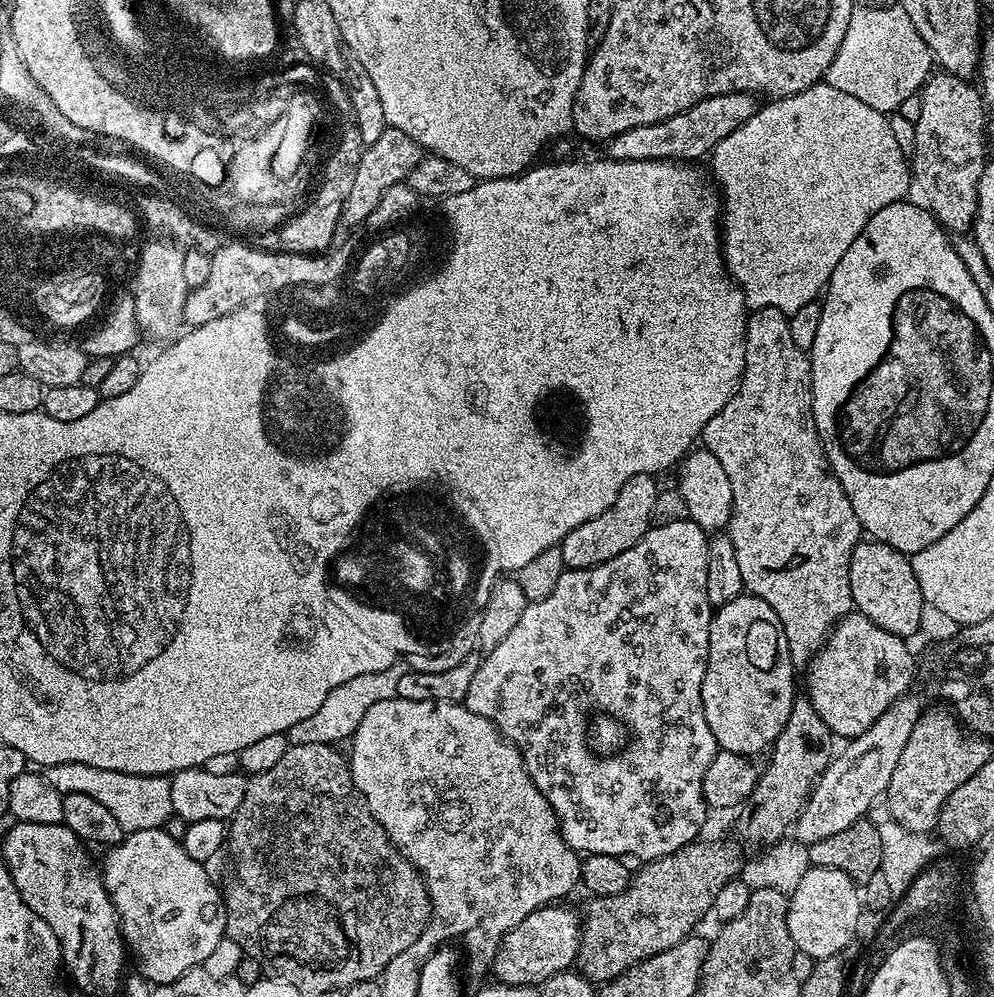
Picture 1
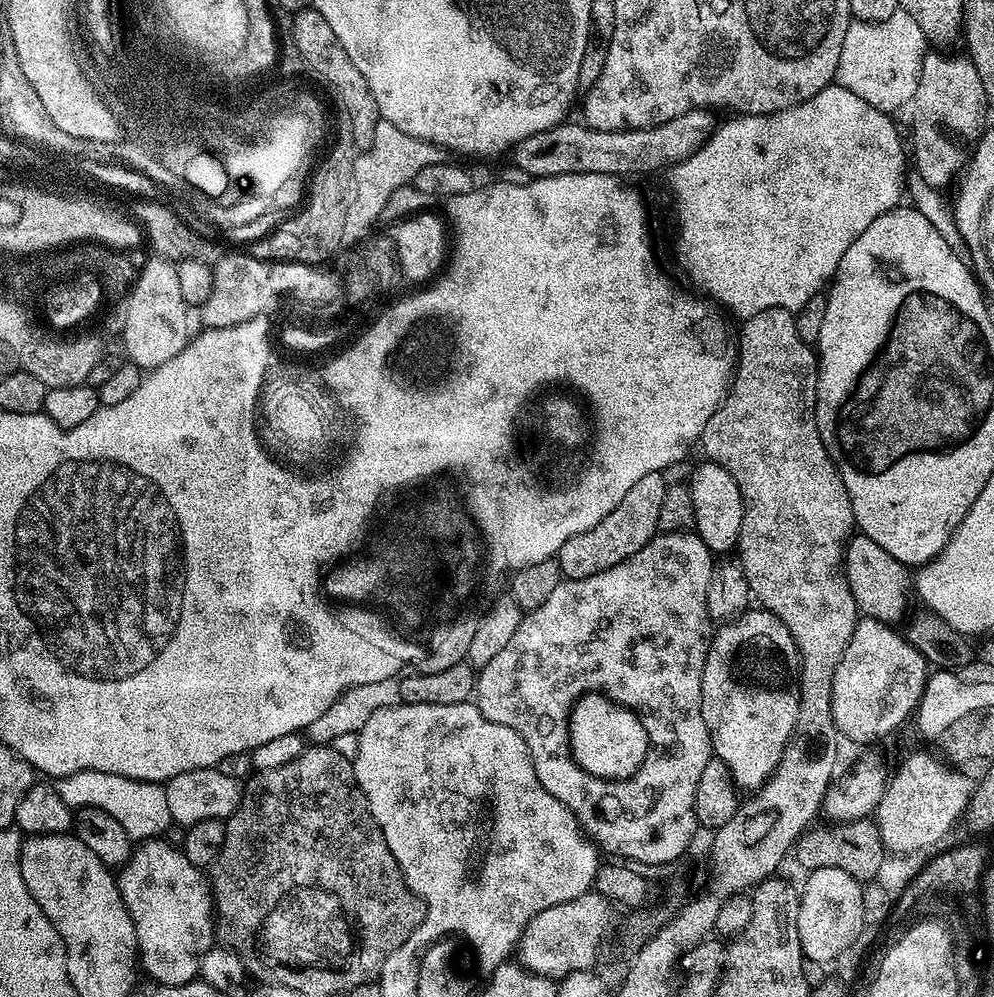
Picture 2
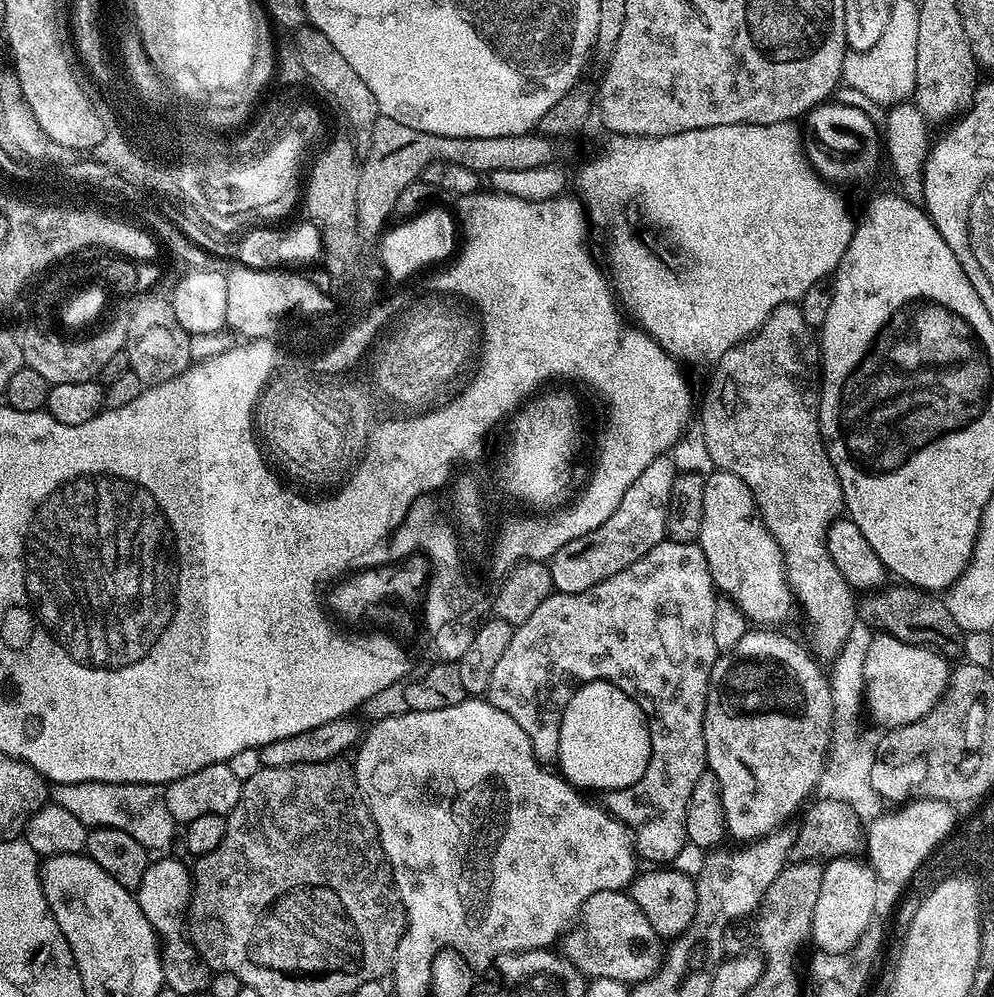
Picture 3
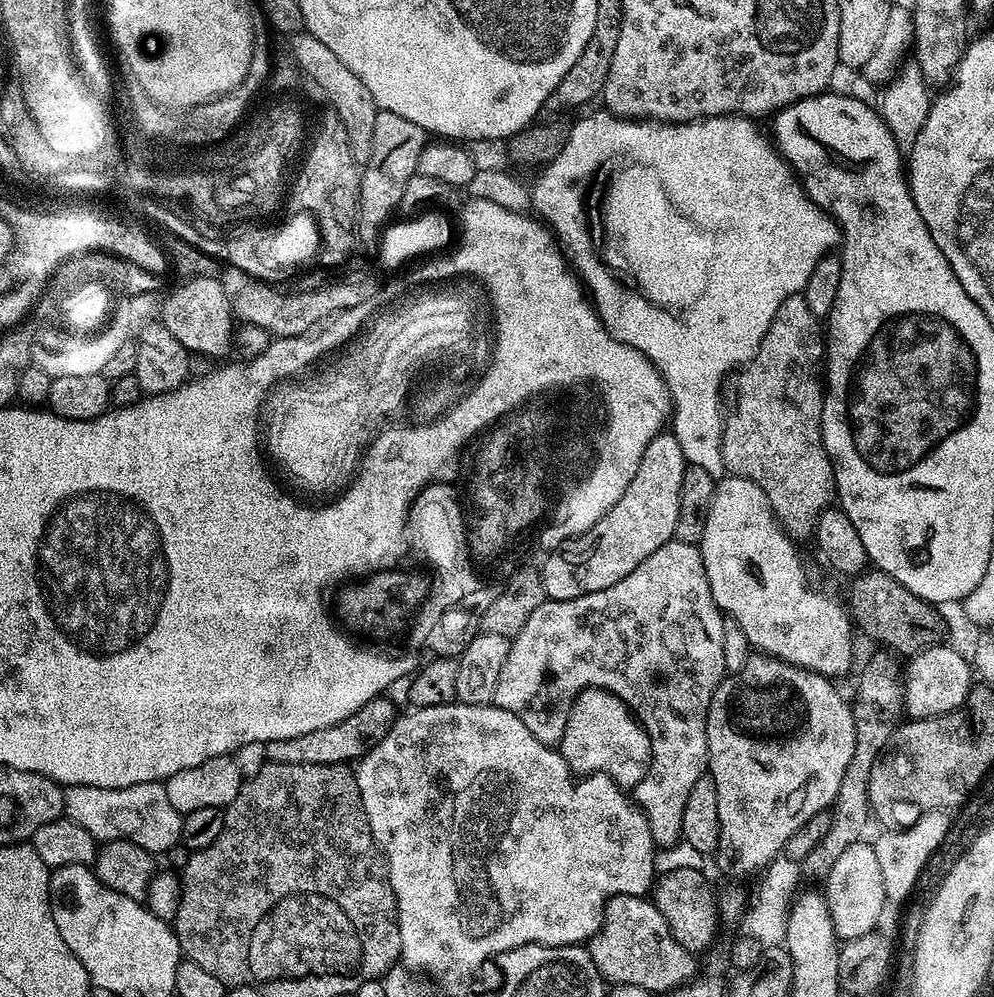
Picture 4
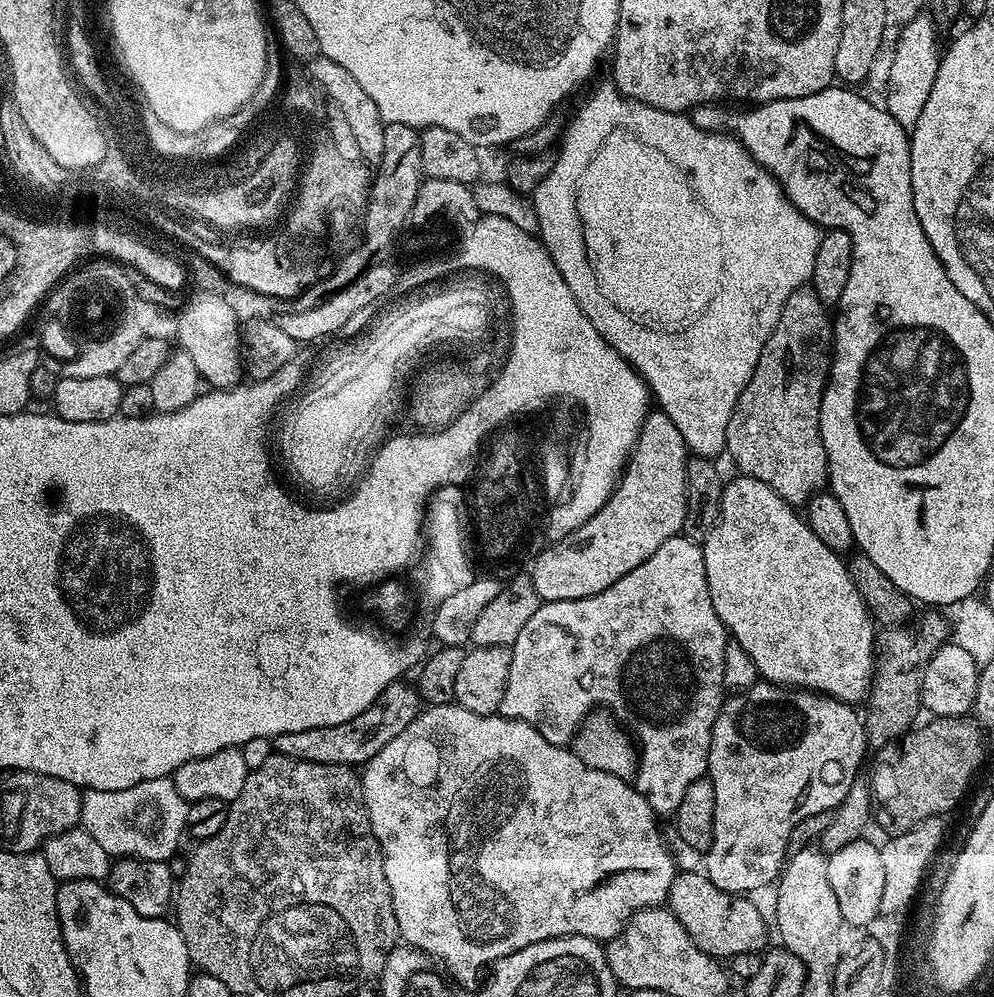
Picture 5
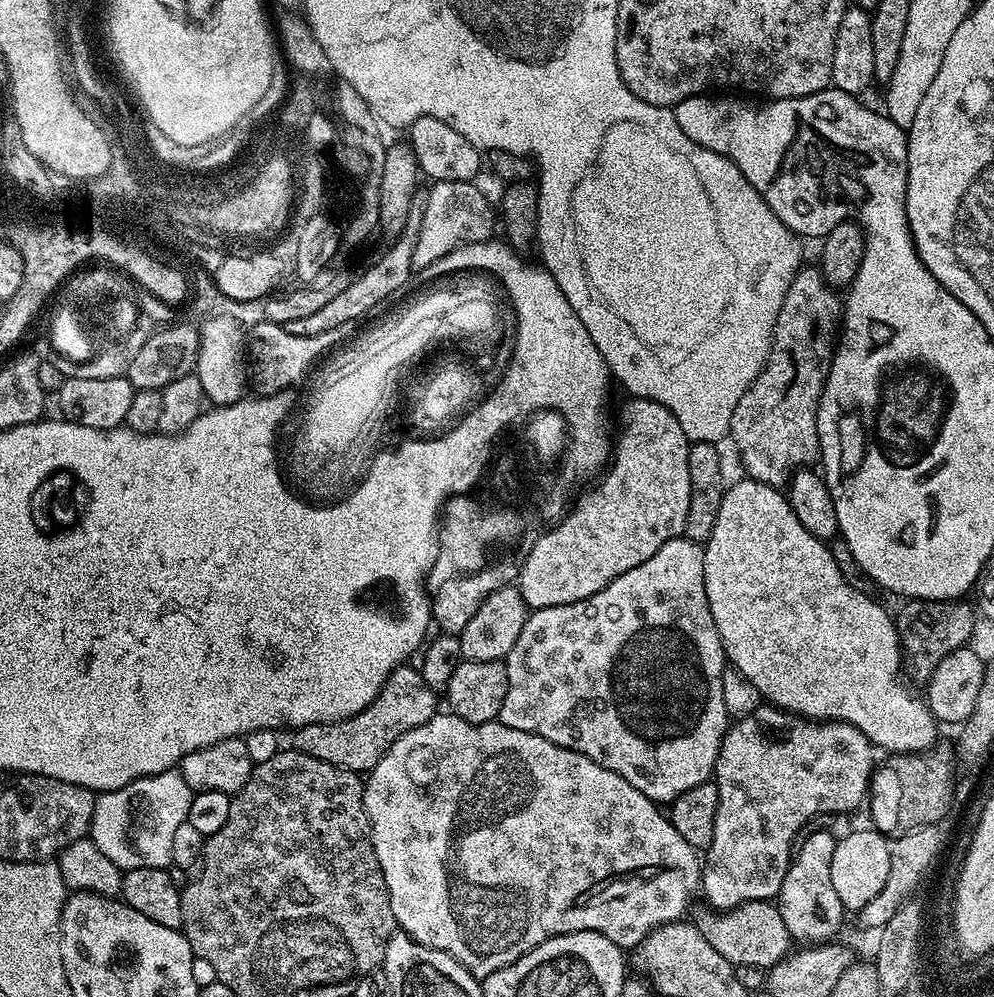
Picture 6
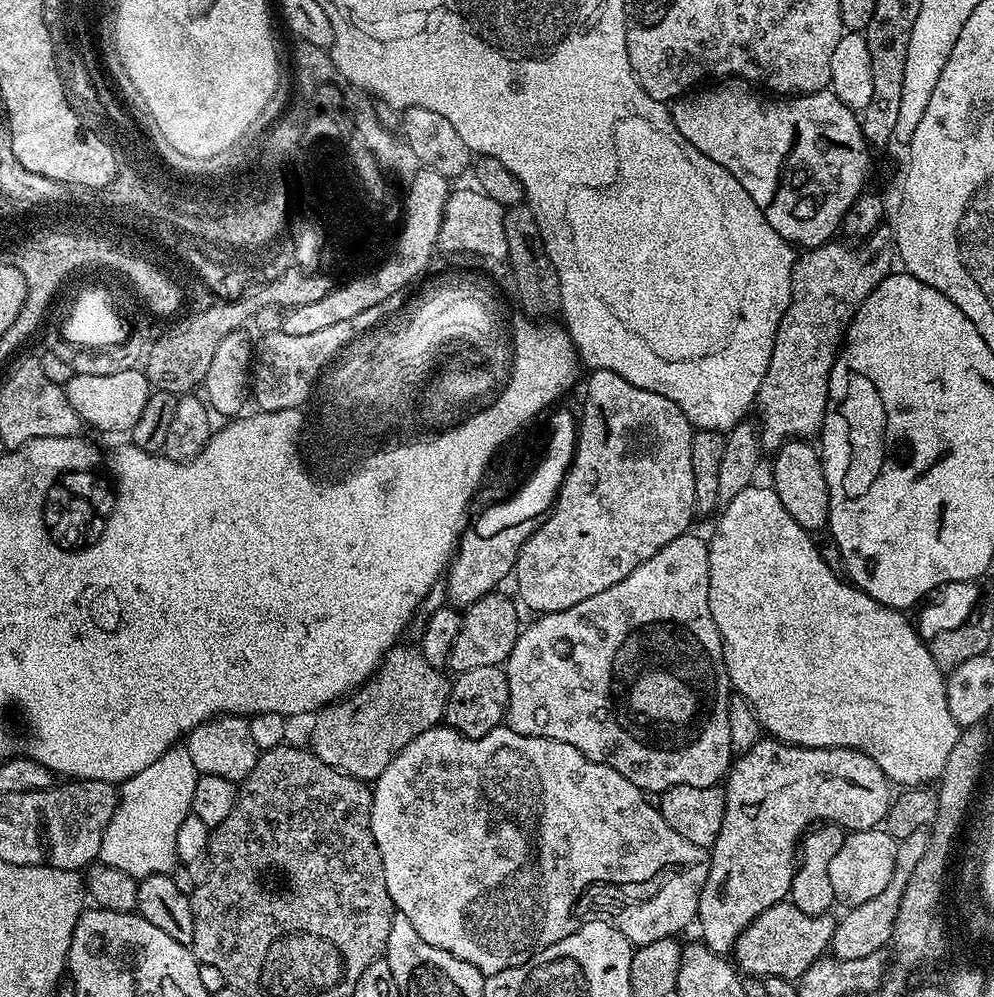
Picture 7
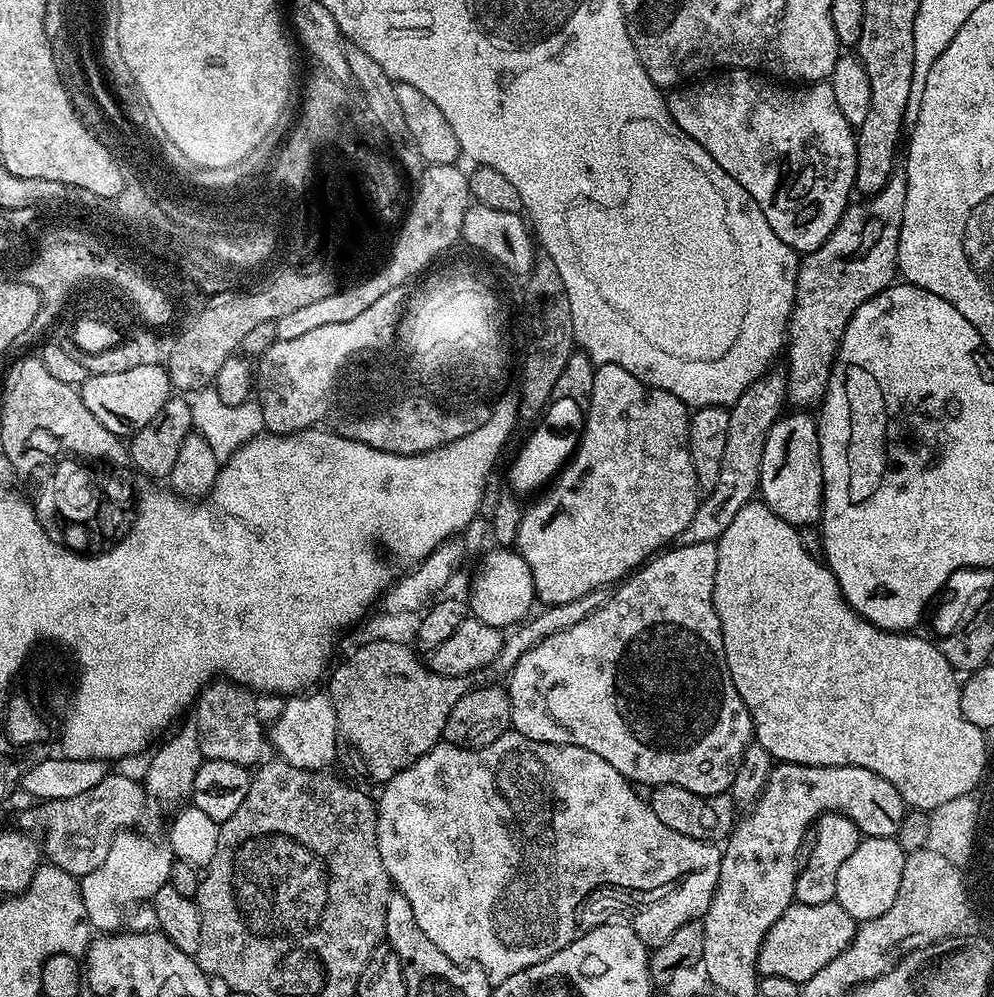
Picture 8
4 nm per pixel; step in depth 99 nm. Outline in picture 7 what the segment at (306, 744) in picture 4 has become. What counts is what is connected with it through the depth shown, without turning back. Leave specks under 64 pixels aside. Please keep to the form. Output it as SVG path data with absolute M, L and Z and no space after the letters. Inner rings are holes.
M394 646L387 652L372 679L357 691L315 713L316 721L306 744L326 766L334 766L356 780L374 782L411 740L443 721L449 677L444 677L441 669L430 666L415 647L400 647Z

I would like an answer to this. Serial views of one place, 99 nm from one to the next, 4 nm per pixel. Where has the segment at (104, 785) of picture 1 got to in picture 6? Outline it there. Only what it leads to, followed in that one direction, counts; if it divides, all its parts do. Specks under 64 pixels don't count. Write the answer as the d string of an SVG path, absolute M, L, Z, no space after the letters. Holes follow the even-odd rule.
M178 770L143 776L113 792L97 795L90 839L121 870L168 868L173 863L176 835L187 821L193 798L190 785Z

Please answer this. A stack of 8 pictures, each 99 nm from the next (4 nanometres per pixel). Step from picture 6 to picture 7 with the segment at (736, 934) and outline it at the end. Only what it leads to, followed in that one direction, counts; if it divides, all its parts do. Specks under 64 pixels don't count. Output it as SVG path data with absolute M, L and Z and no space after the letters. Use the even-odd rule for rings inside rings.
M790 902L770 906L747 924L736 940L735 967L741 973L754 977L779 976L781 980L795 981L829 951L837 925L837 921L832 919L831 915L802 914Z

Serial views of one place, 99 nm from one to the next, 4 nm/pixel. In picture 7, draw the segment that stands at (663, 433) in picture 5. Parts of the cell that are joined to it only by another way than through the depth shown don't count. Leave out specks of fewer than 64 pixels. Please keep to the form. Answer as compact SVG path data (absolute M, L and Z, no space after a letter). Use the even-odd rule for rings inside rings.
M597 368L591 375L588 380L588 397L584 400L584 417L580 416L578 420L575 456L563 477L555 505L539 521L536 530L521 543L517 554L514 581L516 580L516 588L520 591L519 603L533 608L533 613L536 614L561 612L570 606L578 606L578 602L586 602L586 598L594 598L594 594L602 594L602 590L610 590L610 586L622 582L622 578L626 578L630 570L638 570L638 566L642 566L646 558L654 558L654 554L658 554L662 546L674 542L674 538L685 535L691 529L688 527L691 526L692 516L694 517L696 512L694 470L690 466L690 446L694 429L686 414L682 414L682 410L674 402L670 402L670 398L654 394L650 390L642 390L610 370Z

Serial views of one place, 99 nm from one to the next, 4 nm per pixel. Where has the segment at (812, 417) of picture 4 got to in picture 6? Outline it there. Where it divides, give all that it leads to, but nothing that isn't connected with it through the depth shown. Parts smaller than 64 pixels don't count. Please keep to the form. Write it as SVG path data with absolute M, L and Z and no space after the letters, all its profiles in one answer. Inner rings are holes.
M819 267L800 268L782 302L764 368L734 406L730 440L736 443L745 473L771 488L783 489L793 472L815 465L820 455L816 411L832 368L834 333L842 320L842 300L836 296Z

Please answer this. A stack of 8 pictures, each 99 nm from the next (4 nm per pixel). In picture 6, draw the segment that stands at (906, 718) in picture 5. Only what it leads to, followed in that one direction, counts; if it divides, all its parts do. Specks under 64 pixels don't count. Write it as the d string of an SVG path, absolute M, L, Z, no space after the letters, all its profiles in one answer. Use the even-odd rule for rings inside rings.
M913 599L900 616L895 617L896 630L900 633L900 647L903 659L912 667L914 675L920 682L927 681L932 671L954 650L965 647L969 643L974 621L974 608L964 602L937 602L934 600Z

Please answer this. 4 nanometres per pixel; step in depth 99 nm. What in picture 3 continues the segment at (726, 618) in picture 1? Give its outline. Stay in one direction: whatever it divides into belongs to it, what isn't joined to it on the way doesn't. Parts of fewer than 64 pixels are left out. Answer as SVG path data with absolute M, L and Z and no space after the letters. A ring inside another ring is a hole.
M768 626L753 627L733 648L717 655L708 676L708 701L704 715L706 768L718 778L727 835L731 839L733 836L736 842L759 839L789 821L786 819L796 810L798 812L817 791L829 752L832 728L829 677L825 669L819 668L821 665L805 645L804 649L798 641L776 631L780 630Z

